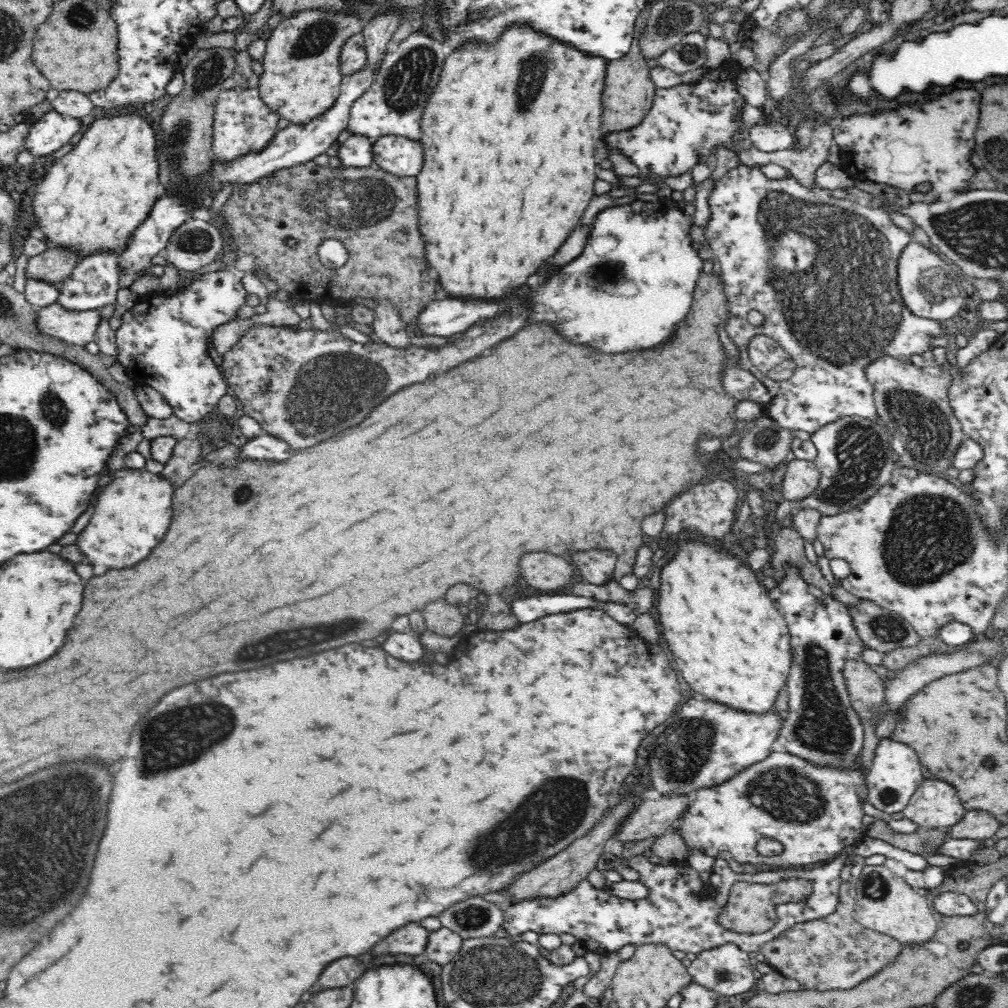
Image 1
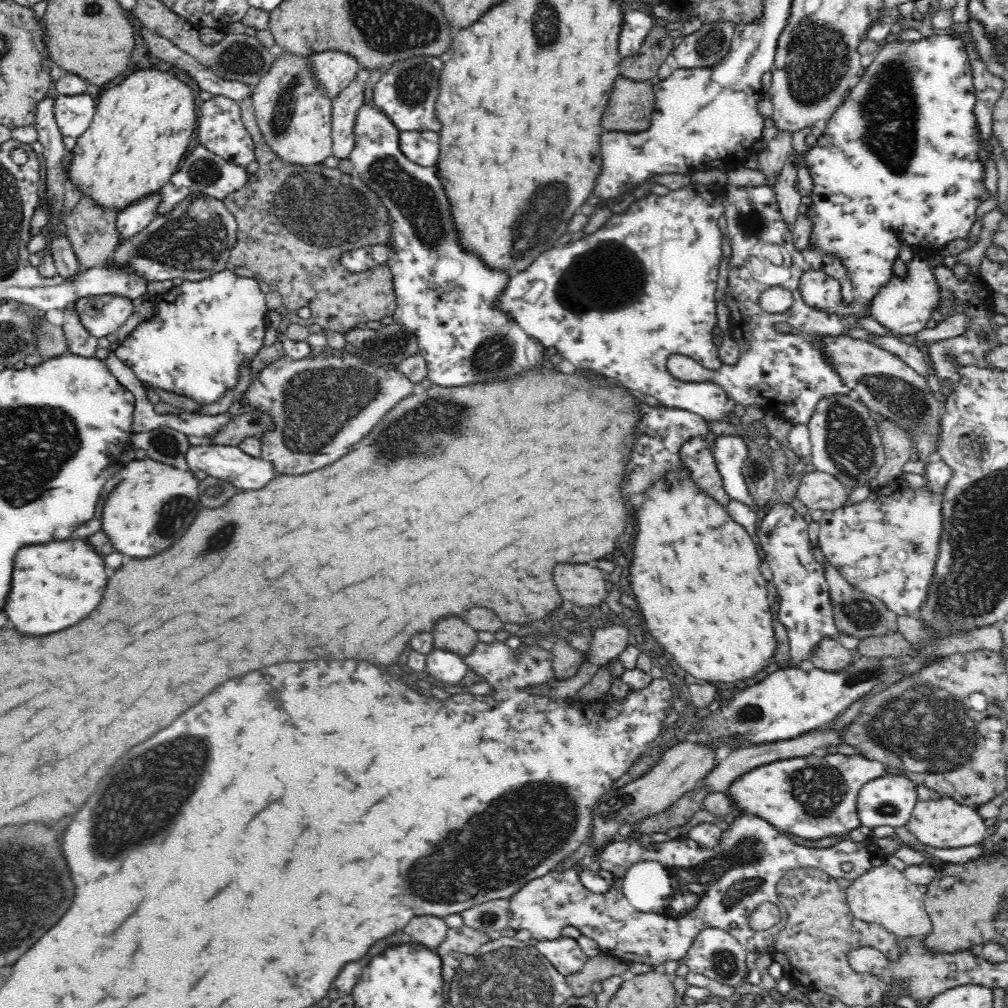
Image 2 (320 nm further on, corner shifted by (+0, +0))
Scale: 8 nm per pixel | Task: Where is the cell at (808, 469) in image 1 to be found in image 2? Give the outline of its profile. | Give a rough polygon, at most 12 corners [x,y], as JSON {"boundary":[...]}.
{"boundary":[[812,470],[795,495],[810,512],[845,505],[848,492],[834,475]]}

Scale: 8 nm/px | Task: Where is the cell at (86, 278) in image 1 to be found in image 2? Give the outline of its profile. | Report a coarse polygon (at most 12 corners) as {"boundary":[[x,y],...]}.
{"boundary":[[160,192],[116,214],[117,244],[128,242],[155,218]]}

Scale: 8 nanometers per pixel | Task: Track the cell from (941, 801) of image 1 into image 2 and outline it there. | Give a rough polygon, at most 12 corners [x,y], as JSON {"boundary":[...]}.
{"boundary":[[950,795],[917,801],[905,826],[922,844],[956,848],[987,834]]}

